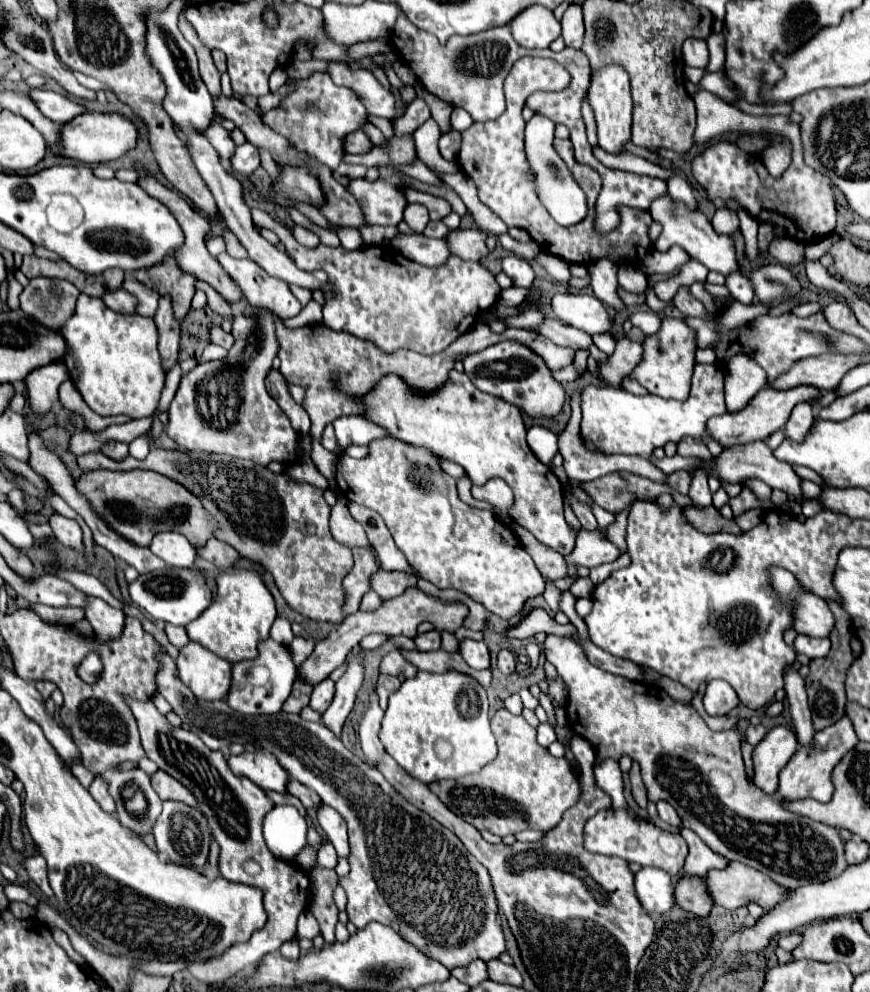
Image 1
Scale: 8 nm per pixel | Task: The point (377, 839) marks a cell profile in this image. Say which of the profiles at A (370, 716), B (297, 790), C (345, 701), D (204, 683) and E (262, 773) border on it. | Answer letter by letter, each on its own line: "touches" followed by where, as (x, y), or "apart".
A: touches (369, 763)
B: touches (309, 787)
C: touches (329, 729)
D: touches (195, 695)
E: touches (277, 759)

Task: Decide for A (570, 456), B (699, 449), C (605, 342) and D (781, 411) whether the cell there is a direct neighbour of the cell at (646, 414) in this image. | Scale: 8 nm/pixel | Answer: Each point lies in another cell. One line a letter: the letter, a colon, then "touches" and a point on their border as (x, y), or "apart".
A: touches (622, 453)
B: touches (691, 436)
C: apart
D: touches (709, 419)

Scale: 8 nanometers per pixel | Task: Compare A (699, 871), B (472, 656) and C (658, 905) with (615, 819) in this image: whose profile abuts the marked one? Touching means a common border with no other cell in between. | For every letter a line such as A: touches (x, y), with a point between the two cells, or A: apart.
A: touches (686, 856)
B: apart
C: touches (659, 869)

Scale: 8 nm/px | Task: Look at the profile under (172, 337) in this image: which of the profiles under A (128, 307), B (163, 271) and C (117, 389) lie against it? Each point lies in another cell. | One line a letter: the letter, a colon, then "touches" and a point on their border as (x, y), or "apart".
A: apart
B: touches (171, 305)
C: touches (157, 344)

